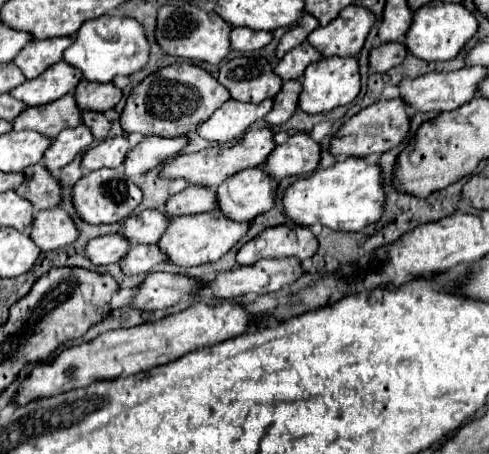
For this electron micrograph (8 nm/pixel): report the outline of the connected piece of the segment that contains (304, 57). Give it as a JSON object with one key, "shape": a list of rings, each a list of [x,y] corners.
{"shape":[[[303,42],[277,62],[275,74],[283,80],[301,80],[307,64],[313,64],[317,60],[321,60],[321,52],[317,52],[317,48],[313,48],[309,42]]]}

